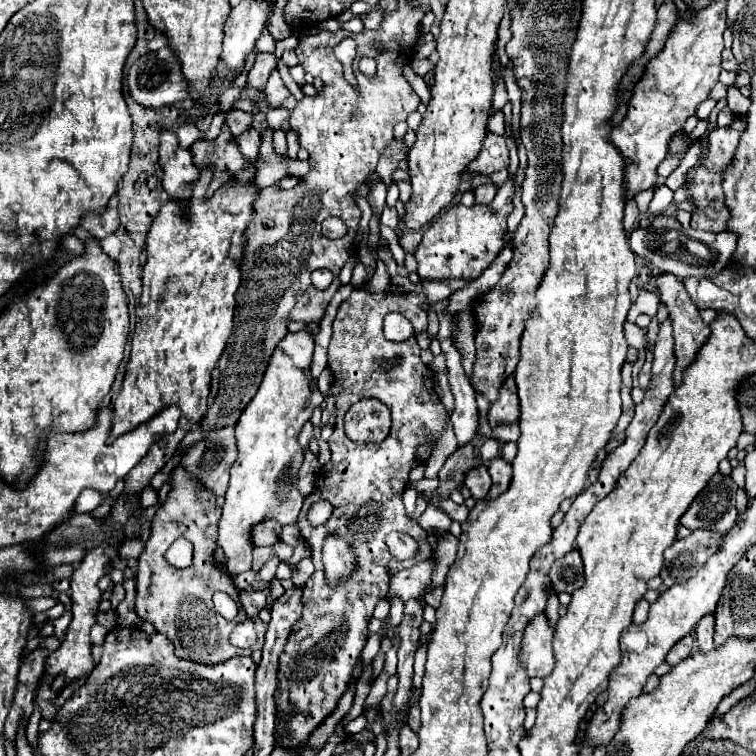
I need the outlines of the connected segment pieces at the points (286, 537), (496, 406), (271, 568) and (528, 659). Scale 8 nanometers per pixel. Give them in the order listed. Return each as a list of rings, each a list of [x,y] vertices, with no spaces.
[[[288,524],[282,528],[282,534],[280,534],[280,542],[284,544],[302,544],[304,538],[300,534],[300,528],[296,524]]]
[[[506,378],[506,382],[502,384],[502,390],[500,390],[500,398],[498,402],[494,402],[490,406],[490,412],[488,412],[488,420],[490,420],[490,426],[498,426],[502,422],[518,422],[520,418],[520,406],[518,406],[518,390],[516,390],[516,384],[514,384],[514,378]]]
[[[274,554],[274,556],[264,564],[264,568],[258,572],[258,574],[260,574],[260,578],[262,578],[262,580],[270,580],[270,578],[276,574],[278,564],[280,564],[280,560],[278,560],[278,556]]]
[[[546,614],[536,616],[530,626],[526,628],[524,642],[522,642],[522,666],[526,668],[528,676],[546,678],[554,670],[552,658],[552,628],[548,624]]]

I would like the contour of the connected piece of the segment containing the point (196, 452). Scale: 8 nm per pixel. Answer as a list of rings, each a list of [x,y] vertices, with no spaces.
[[[220,428],[208,432],[208,436],[194,444],[186,456],[182,458],[180,466],[192,472],[214,496],[224,496],[230,478],[230,466],[238,456],[234,428]]]

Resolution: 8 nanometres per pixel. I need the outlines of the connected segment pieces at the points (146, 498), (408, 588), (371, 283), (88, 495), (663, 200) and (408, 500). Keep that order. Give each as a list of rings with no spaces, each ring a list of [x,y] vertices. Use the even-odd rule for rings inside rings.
[[[146,488],[142,494],[140,494],[140,504],[142,508],[148,508],[148,506],[156,506],[160,500],[158,500],[158,490],[154,488]]]
[[[432,560],[400,570],[398,574],[394,574],[394,578],[390,578],[390,590],[386,594],[386,600],[390,602],[390,598],[400,598],[402,602],[406,602],[410,598],[422,596],[426,586],[430,586],[432,570],[434,570]]]
[[[378,260],[376,272],[374,272],[374,276],[368,280],[366,290],[368,290],[370,294],[376,294],[376,292],[388,292],[388,290],[390,290],[390,276],[388,276],[386,266],[384,266],[382,260]]]
[[[82,490],[82,494],[78,496],[78,502],[74,502],[74,514],[92,512],[100,504],[102,504],[102,496],[96,490]]]
[[[659,186],[654,193],[653,199],[651,200],[648,212],[654,215],[664,213],[670,203],[673,200],[673,191],[671,191],[667,186]]]
[[[407,487],[403,492],[403,504],[407,515],[414,512],[416,508],[416,500],[418,496],[418,491],[412,487]]]

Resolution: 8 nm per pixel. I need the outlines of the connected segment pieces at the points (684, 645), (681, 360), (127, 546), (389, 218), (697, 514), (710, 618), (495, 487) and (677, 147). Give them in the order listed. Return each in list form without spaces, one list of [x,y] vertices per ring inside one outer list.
[[[690,634],[684,636],[684,638],[682,638],[680,642],[676,642],[674,648],[668,652],[666,662],[668,662],[668,664],[678,664],[680,660],[684,660],[686,656],[692,654],[692,646],[694,646],[694,638],[692,638]]]
[[[658,274],[656,276],[656,286],[660,295],[660,301],[668,308],[670,322],[672,322],[672,334],[674,334],[674,354],[676,354],[676,368],[674,368],[674,382],[682,382],[682,374],[686,366],[696,358],[696,352],[700,350],[702,342],[710,336],[710,328],[702,322],[698,308],[694,302],[690,302],[690,296],[686,292],[685,286],[681,280],[672,274]]]
[[[132,538],[132,540],[126,540],[124,544],[122,544],[122,548],[120,548],[120,556],[122,558],[138,558],[140,554],[142,554],[142,550],[144,550],[144,542],[140,540],[140,538]]]
[[[384,206],[384,212],[382,212],[380,222],[386,224],[386,226],[390,226],[390,228],[396,232],[396,228],[398,228],[398,212],[396,212],[396,208]]]
[[[718,472],[710,478],[698,498],[694,498],[686,514],[682,514],[680,526],[690,530],[714,530],[720,534],[728,532],[738,516],[736,490],[738,486],[734,480]]]
[[[708,614],[708,616],[704,616],[704,618],[696,624],[698,648],[700,648],[702,652],[710,652],[710,650],[714,650],[712,636],[714,636],[714,614]]]
[[[494,458],[490,462],[488,470],[490,470],[490,476],[492,476],[492,488],[490,488],[488,500],[494,500],[494,498],[498,498],[510,486],[512,466],[504,458]]]
[[[678,132],[670,142],[670,154],[682,154],[682,152],[686,152],[686,146],[690,146],[690,144],[692,142],[688,140],[688,134]]]

